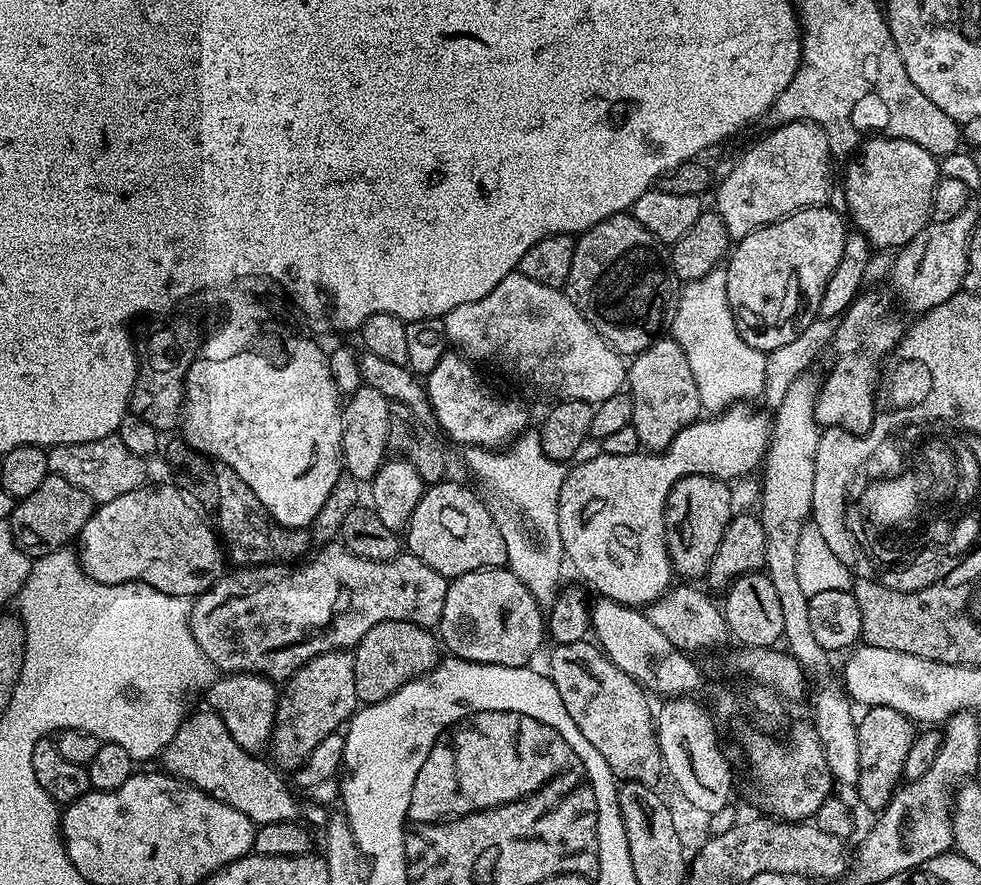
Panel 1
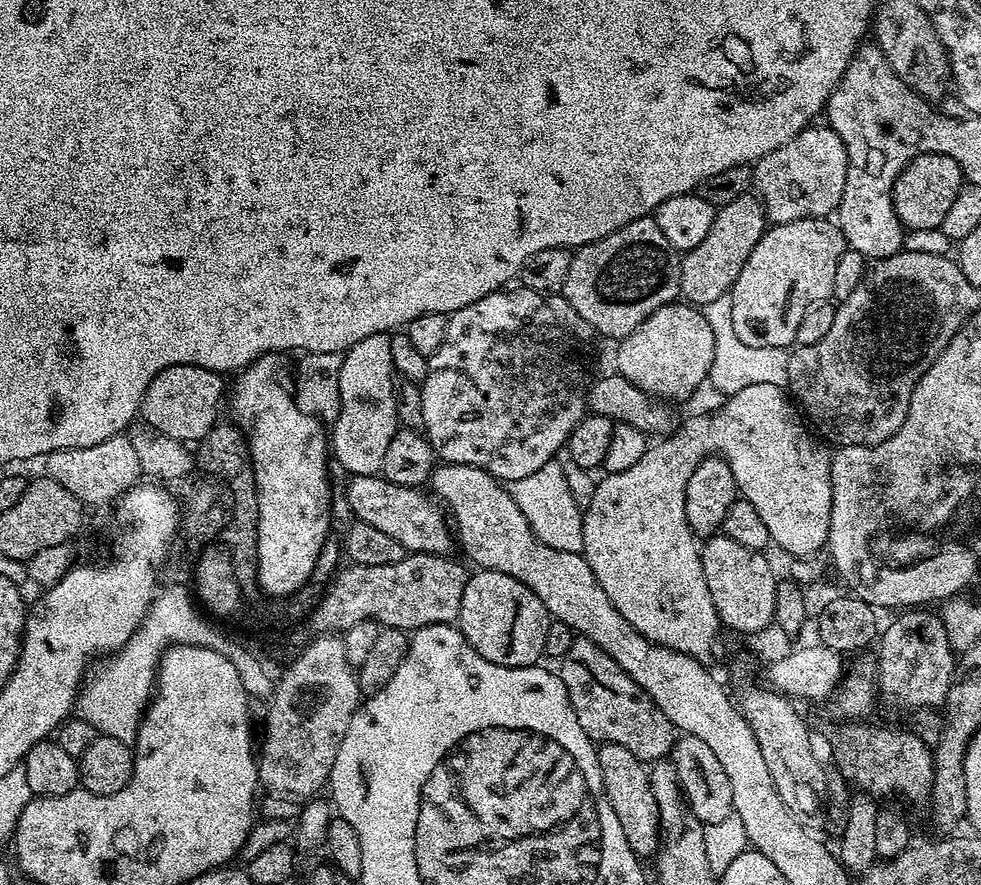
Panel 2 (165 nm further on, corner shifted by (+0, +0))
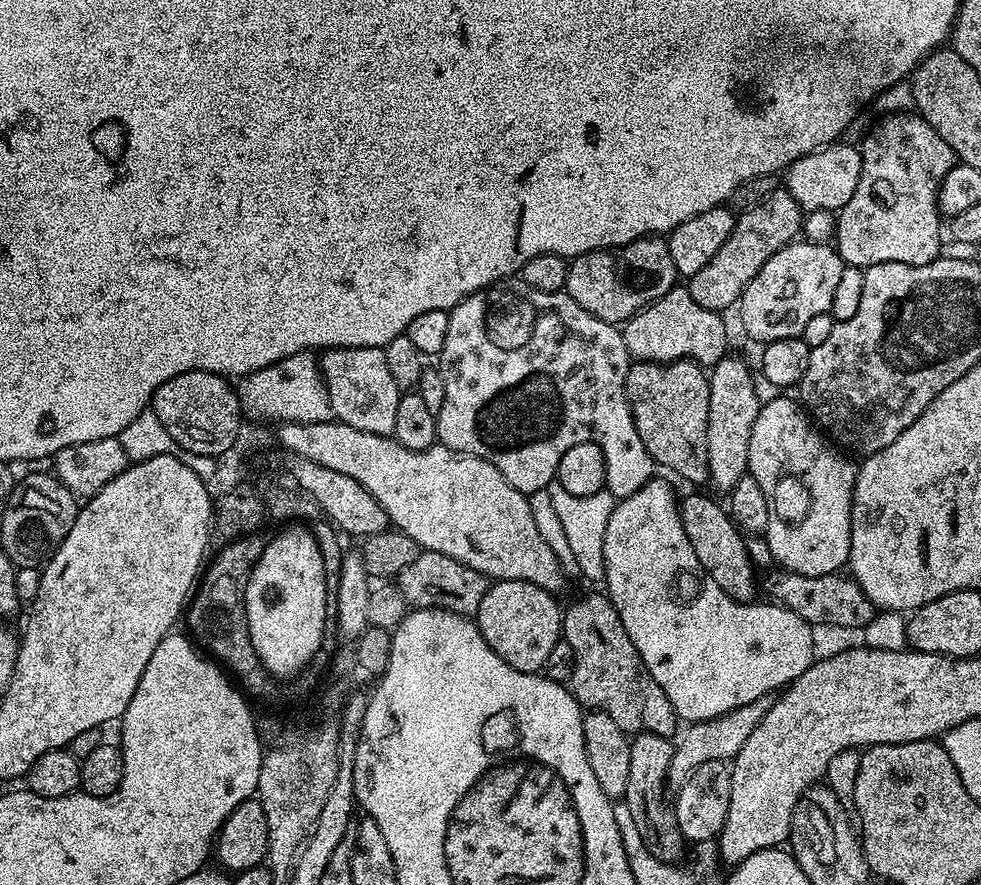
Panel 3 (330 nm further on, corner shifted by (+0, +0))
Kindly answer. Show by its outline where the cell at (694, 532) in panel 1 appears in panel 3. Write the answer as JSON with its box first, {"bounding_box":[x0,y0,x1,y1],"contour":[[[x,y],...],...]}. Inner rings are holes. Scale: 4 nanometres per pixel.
{"bounding_box":[706,354,761,494],"contour":[[[733,354],[725,355],[711,369],[708,377],[710,386],[710,418],[706,426],[708,443],[708,479],[711,487],[721,488],[724,494],[731,493],[734,486],[748,475],[750,454],[750,432],[760,413],[761,397],[756,397],[756,384],[752,372]]]}

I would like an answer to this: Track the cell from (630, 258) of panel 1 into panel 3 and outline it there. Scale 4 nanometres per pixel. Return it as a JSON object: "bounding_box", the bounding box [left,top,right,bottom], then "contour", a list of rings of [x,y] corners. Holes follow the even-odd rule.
{"bounding_box":[566,234,678,326],"contour":[[[653,234],[620,248],[598,248],[575,257],[568,266],[566,291],[582,310],[590,310],[594,318],[620,326],[677,284],[678,273],[670,258],[667,239]]]}

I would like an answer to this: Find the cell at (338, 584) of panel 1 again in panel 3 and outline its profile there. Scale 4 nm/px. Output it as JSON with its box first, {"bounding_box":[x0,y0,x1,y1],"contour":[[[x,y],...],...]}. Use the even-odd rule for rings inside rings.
{"bounding_box":[398,551,489,618],"contour":[[[421,551],[420,556],[414,558],[414,562],[410,562],[410,566],[406,566],[398,577],[404,601],[413,609],[441,608],[469,618],[475,617],[478,606],[482,606],[489,583],[489,577],[441,552]]]}

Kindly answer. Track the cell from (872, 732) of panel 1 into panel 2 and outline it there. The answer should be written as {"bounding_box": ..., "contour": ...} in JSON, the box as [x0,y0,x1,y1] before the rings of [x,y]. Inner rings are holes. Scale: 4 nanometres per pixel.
{"bounding_box":[874,610,957,712],"contour":[[[904,610],[888,624],[888,629],[881,631],[878,636],[880,657],[874,660],[874,675],[878,696],[892,708],[900,712],[912,712],[915,708],[936,708],[948,699],[948,691],[954,677],[957,675],[954,649],[950,646],[948,635],[944,629],[944,621],[939,615],[928,613],[928,610]]]}

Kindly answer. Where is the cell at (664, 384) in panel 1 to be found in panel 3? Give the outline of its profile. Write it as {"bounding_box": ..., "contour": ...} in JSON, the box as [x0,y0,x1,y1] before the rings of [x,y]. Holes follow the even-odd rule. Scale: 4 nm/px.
{"bounding_box":[622,286,730,366],"contour":[[[684,286],[670,289],[662,294],[662,298],[633,314],[629,320],[624,321],[622,331],[629,357],[636,362],[667,362],[687,358],[701,366],[715,366],[729,351],[730,329],[724,325],[724,316],[698,306],[698,302],[690,298],[687,287]]]}

